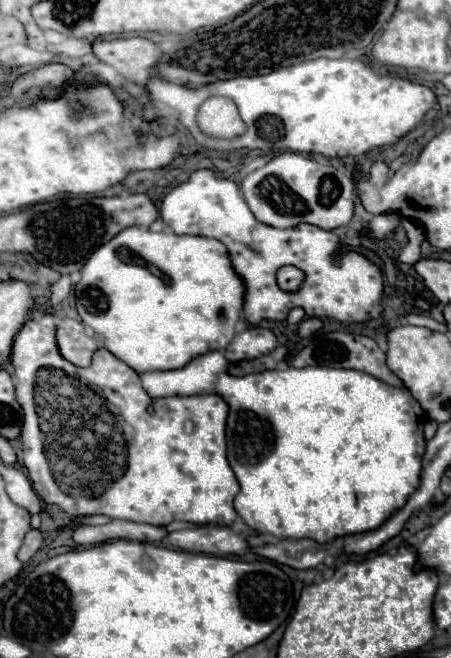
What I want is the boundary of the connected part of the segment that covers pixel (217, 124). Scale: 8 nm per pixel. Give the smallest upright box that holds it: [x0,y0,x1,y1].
[197,96,245,138]

